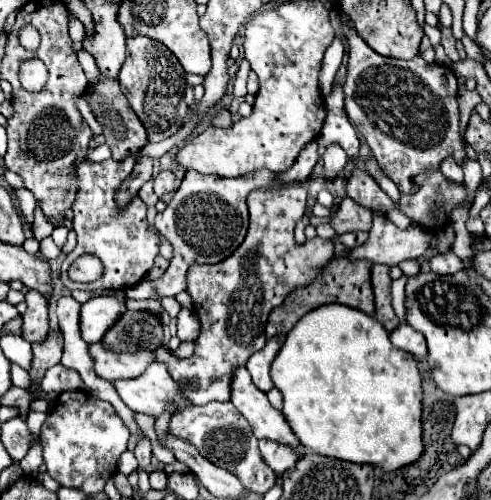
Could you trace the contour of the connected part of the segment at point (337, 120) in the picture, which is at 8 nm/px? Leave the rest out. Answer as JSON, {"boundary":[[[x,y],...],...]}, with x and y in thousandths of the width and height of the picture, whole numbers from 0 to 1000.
{"boundary":[[[678,170],[674,186],[662,194],[666,238],[654,270],[646,274],[646,286],[658,294],[690,290],[703,302],[715,302],[715,310],[723,310],[723,302],[731,302],[731,274],[707,230],[695,222],[695,182],[695,170]]]}

